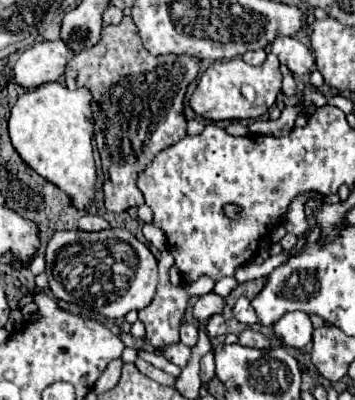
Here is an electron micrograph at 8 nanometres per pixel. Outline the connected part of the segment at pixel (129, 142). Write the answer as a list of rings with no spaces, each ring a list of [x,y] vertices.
[[[124,16],[116,26],[104,26],[102,38],[96,46],[82,50],[80,54],[72,56],[66,66],[66,86],[74,88],[88,88],[92,94],[92,116],[94,116],[94,138],[102,158],[104,170],[104,200],[106,208],[112,212],[124,212],[132,206],[144,204],[144,196],[136,186],[138,174],[152,162],[152,158],[162,152],[164,148],[176,144],[180,138],[186,136],[186,118],[184,118],[184,94],[188,82],[196,78],[200,64],[192,56],[150,56],[140,42],[136,24],[130,16]]]

